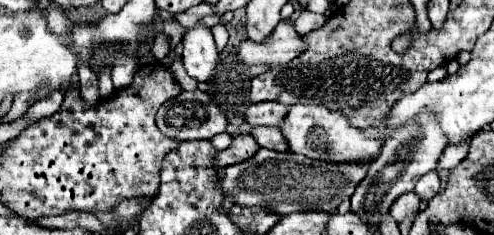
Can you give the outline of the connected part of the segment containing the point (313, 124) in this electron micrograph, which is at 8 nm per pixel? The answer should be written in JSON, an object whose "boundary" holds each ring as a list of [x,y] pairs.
{"boundary":[[[292,105],[280,129],[288,139],[292,153],[302,153],[310,159],[326,163],[366,163],[376,159],[384,145],[380,139],[366,137],[360,129],[352,127],[352,123],[348,123],[348,117],[328,111],[324,105]]]}

